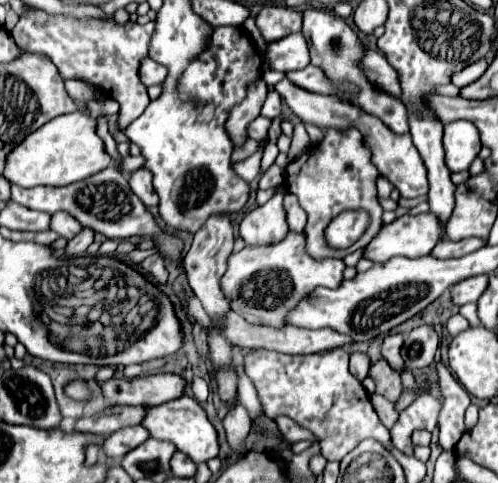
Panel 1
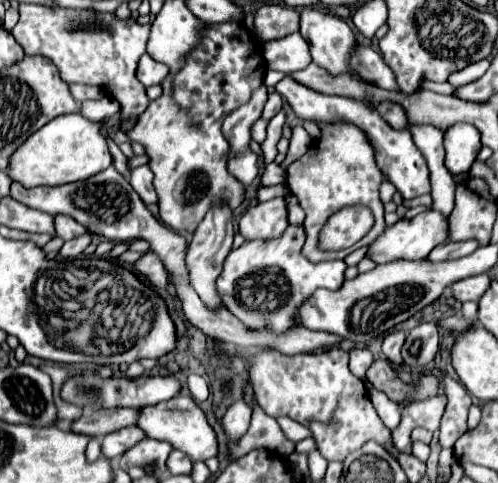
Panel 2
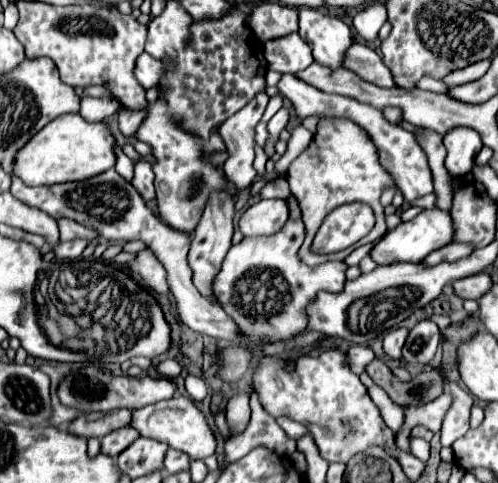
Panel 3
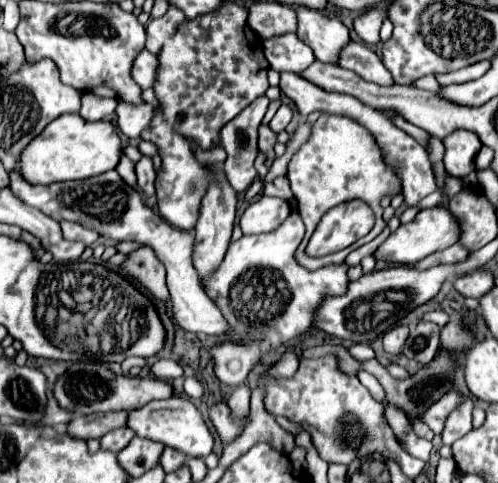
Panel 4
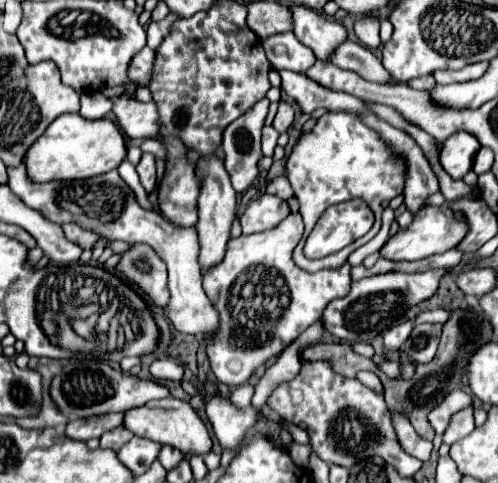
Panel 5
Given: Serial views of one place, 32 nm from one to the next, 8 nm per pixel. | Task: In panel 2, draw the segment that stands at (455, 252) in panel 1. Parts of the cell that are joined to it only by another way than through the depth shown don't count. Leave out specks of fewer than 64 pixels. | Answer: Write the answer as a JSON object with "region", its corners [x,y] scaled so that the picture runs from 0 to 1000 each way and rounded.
{"region":[[[900,501],[884,513],[871,513],[863,526],[859,526],[859,538],[863,542],[888,542],[888,538],[920,538],[928,530],[940,530],[956,518],[956,501]]]}

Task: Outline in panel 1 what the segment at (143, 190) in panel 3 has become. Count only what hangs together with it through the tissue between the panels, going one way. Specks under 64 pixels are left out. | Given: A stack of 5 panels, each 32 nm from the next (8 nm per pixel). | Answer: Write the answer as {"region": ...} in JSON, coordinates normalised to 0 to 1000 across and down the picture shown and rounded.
{"region":[[[277,348],[261,360],[261,385],[273,398],[273,406],[289,418],[289,427],[313,427],[317,406],[305,385],[305,356],[293,348]]]}

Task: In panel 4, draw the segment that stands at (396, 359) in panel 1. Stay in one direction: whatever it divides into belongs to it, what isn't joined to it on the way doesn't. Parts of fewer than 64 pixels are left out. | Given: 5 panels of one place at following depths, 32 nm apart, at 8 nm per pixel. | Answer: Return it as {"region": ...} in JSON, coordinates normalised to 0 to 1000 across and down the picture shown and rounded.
{"region":[[[791,675],[787,683],[771,692],[771,725],[783,733],[803,733],[807,712],[815,708],[819,692],[823,692],[819,675]]]}

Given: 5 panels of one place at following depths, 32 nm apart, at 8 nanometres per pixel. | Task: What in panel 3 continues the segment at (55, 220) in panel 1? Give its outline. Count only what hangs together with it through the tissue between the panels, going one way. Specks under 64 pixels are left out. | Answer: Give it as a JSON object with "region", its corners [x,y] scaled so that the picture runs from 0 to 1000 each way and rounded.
{"region":[[[116,455],[120,464],[120,493],[124,497],[153,497],[153,493],[169,493],[177,501],[185,501],[197,480],[181,476],[181,472],[169,472],[165,464],[153,464],[149,455]]]}

